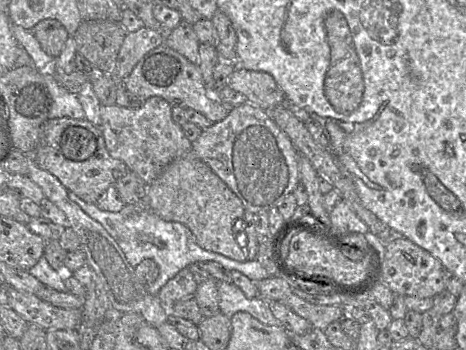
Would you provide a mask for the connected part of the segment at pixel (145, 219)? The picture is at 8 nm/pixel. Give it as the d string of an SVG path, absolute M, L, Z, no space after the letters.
M68 191L68 197L77 203L91 218L98 221L117 241L129 263L135 267L144 259L152 259L158 270L158 280L172 279L179 271L195 262L216 261L227 270L236 270L253 282L272 277L257 260L235 261L222 254L203 249L195 240L191 230L180 222L166 221L152 211L139 211L136 214L123 214L100 209L96 204L87 203L75 193Z

